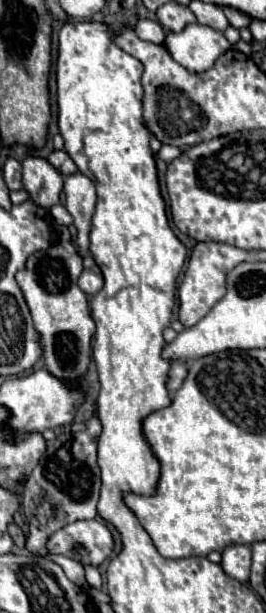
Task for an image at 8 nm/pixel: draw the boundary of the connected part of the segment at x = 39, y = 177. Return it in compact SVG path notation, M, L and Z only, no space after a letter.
M29 157L23 161L23 189L29 193L29 201L49 209L59 203L63 177L45 159Z

